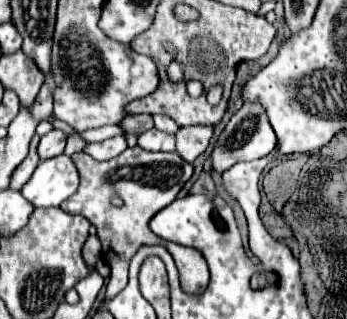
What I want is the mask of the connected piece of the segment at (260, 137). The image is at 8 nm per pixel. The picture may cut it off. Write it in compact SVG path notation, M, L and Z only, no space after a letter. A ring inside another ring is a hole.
M246 103L238 113L232 115L232 119L228 121L226 129L222 131L222 135L218 137L218 141L212 149L212 153L210 153L212 171L224 173L238 161L252 161L252 159L260 159L260 157L268 155L274 147L276 147L276 135L268 123L266 115L262 115L262 109L256 107L254 103Z

